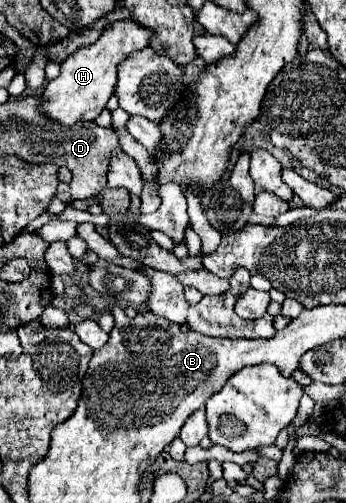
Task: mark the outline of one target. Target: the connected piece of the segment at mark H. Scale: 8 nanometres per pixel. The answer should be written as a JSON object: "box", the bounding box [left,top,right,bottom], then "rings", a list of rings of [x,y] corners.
{"box":[42,19,154,125],"rings":[[[134,19],[114,21],[104,27],[100,39],[88,47],[80,47],[76,53],[72,53],[66,61],[62,61],[62,73],[60,77],[48,81],[44,93],[42,93],[42,111],[64,125],[74,125],[78,121],[94,121],[100,111],[106,107],[110,95],[116,89],[118,81],[118,65],[128,59],[132,53],[142,51],[150,45],[150,37],[154,33],[136,23]]]}

